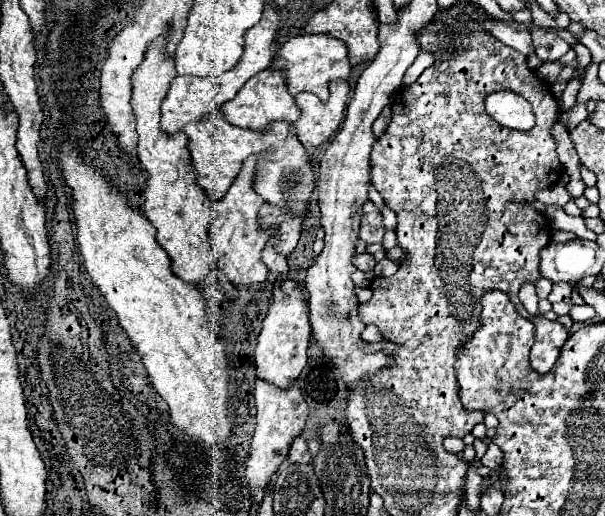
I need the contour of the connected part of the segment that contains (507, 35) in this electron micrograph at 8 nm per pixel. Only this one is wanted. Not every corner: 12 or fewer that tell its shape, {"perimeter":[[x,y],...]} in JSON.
{"perimeter":[[500,19],[484,21],[490,31],[508,47],[534,47],[528,31]]}

